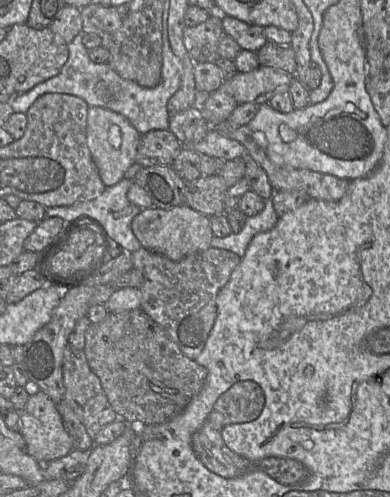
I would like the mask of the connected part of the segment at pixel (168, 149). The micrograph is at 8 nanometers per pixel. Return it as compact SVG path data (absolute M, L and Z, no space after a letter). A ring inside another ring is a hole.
M153 130L141 135L136 162L142 167L171 166L184 146L170 130Z

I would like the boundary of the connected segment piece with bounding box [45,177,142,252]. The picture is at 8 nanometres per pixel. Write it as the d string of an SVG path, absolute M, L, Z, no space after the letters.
M124 177L115 185L106 187L103 193L93 200L80 202L71 206L46 207L46 217L60 217L66 223L81 215L90 215L102 223L107 231L108 237L115 240L122 247L123 251L137 251L142 246L132 231L131 223L142 209L128 200L127 192L133 182L133 180Z

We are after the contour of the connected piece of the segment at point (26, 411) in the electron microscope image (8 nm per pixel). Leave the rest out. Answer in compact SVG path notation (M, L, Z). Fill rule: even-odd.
M42 391L29 396L26 406L19 411L20 434L25 442L25 450L40 464L45 465L53 460L64 457L74 449L57 405Z

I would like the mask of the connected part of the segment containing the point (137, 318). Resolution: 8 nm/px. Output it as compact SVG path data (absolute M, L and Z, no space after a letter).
M142 309L125 310L120 312L109 313L102 321L91 324L85 333L84 352L91 370L98 376L101 381L103 390L118 417L129 424L129 426L147 426L165 423L178 414L180 414L193 398L202 389L206 377L207 370L195 360L185 356L178 345L171 339L169 334L154 320L152 320Z

